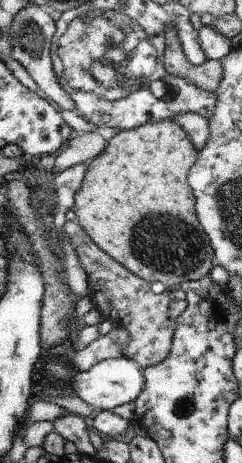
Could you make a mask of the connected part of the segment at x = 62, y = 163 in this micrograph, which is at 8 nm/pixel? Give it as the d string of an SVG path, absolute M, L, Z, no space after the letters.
M92 131L69 139L69 141L54 155L54 173L62 172L78 163L88 162L96 158L107 145L106 141Z

